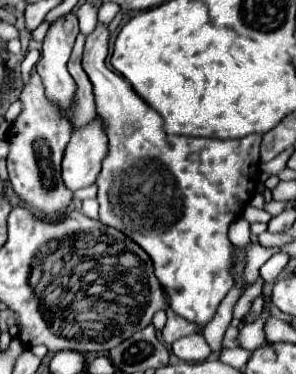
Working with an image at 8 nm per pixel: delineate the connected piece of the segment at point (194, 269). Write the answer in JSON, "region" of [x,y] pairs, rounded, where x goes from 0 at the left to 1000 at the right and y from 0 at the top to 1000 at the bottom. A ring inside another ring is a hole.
{"region":[[[331,67],[311,94],[291,99],[277,174],[318,227],[324,297],[345,302],[358,356],[372,372],[372,409],[345,436],[345,457],[324,479],[338,591],[385,607],[453,639],[520,698],[520,730],[554,762],[574,826],[649,858],[676,885],[716,858],[743,805],[791,767],[791,746],[770,730],[784,650],[770,644],[770,607],[797,591],[824,548],[865,511],[865,473],[878,441],[878,361],[831,361],[811,372],[682,372],[682,366],[588,366],[547,350],[547,313],[480,270],[446,227],[399,195],[358,179],[365,147],[365,72]]]}

